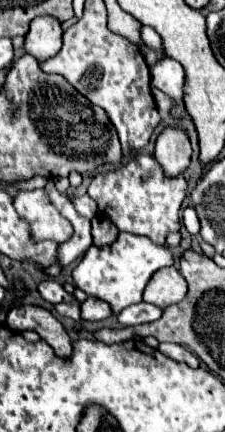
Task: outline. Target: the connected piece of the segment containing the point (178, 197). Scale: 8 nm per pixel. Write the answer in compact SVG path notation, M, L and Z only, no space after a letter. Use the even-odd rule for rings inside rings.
M138 153L128 163L122 163L106 173L98 173L88 187L88 195L120 231L144 235L154 243L164 245L166 233L180 229L180 207L188 195L186 189L188 183L184 175L168 177L150 153Z

